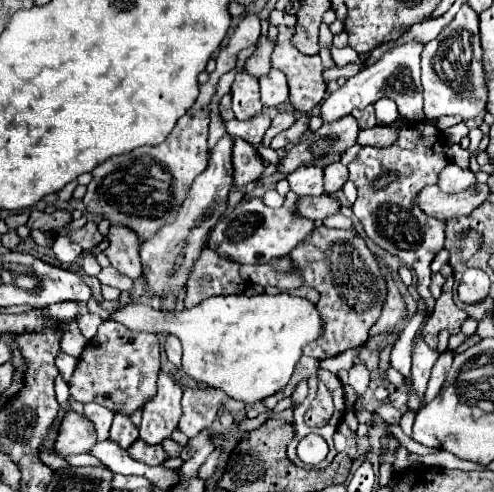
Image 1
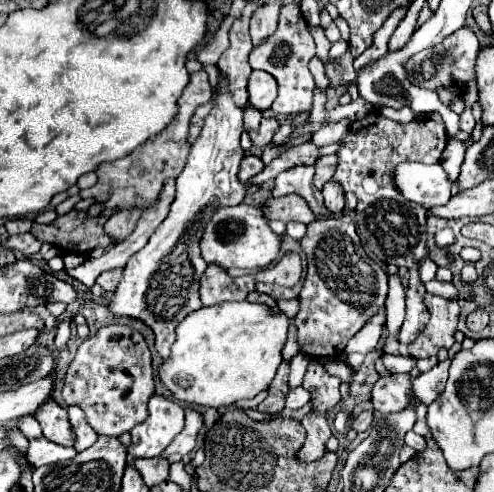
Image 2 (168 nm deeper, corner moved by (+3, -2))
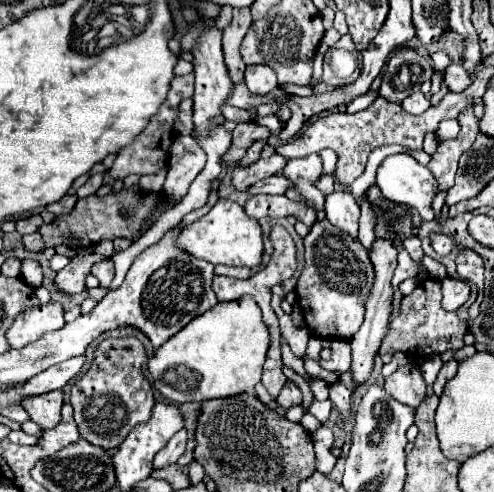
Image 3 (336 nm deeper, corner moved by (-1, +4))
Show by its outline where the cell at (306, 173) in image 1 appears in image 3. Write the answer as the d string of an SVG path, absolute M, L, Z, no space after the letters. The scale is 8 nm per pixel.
M319 154L289 160L287 166L283 168L283 176L295 186L295 190L309 204L313 204L315 210L323 210L323 204L325 204L325 196L319 196L319 190L315 186L321 172L323 172L323 164Z

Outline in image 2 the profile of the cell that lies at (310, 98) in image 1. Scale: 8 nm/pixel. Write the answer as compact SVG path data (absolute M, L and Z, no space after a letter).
M285 4L285 10L281 12L279 26L277 26L275 34L267 36L259 46L253 46L253 50L249 54L251 68L269 72L279 84L279 96L271 106L273 112L299 114L299 112L311 110L315 80L307 68L307 64L313 56L315 56L315 42L313 42L313 36L309 32L309 24L301 14L299 4Z

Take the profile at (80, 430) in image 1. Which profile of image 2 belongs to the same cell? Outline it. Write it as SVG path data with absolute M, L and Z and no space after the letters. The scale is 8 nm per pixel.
M55 400L45 402L37 412L35 420L41 424L43 436L51 442L57 442L61 446L71 446L73 434L71 434L71 424L67 422L67 410L61 408Z

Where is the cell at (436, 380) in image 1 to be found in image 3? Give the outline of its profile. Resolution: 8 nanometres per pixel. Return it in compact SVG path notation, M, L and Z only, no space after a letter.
M449 360L449 362L443 364L443 368L441 368L441 372L439 372L439 376L437 376L435 384L433 384L433 390L435 390L437 396L441 396L443 386L447 384L447 380L451 380L455 376L455 372L457 372L457 360Z

